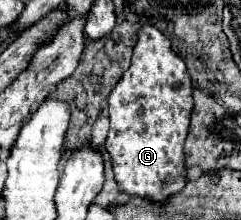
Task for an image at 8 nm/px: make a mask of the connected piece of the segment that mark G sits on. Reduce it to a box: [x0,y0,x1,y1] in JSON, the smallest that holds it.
[105,25,191,203]

